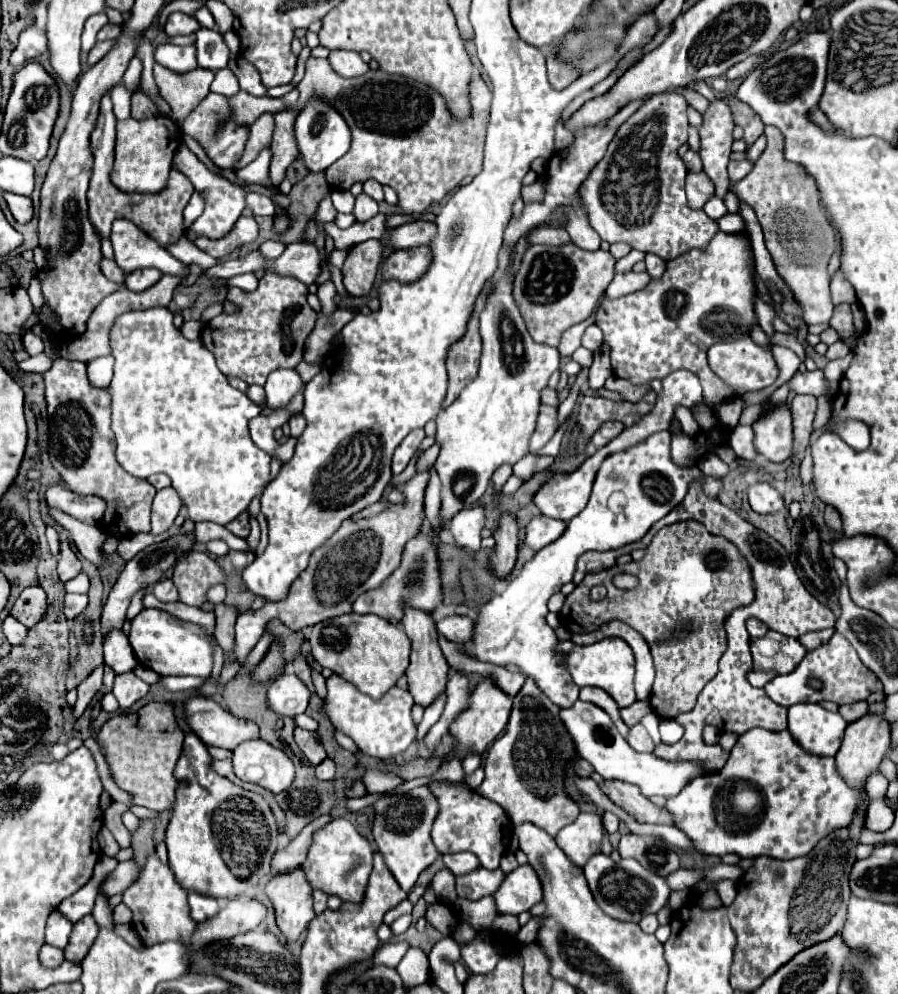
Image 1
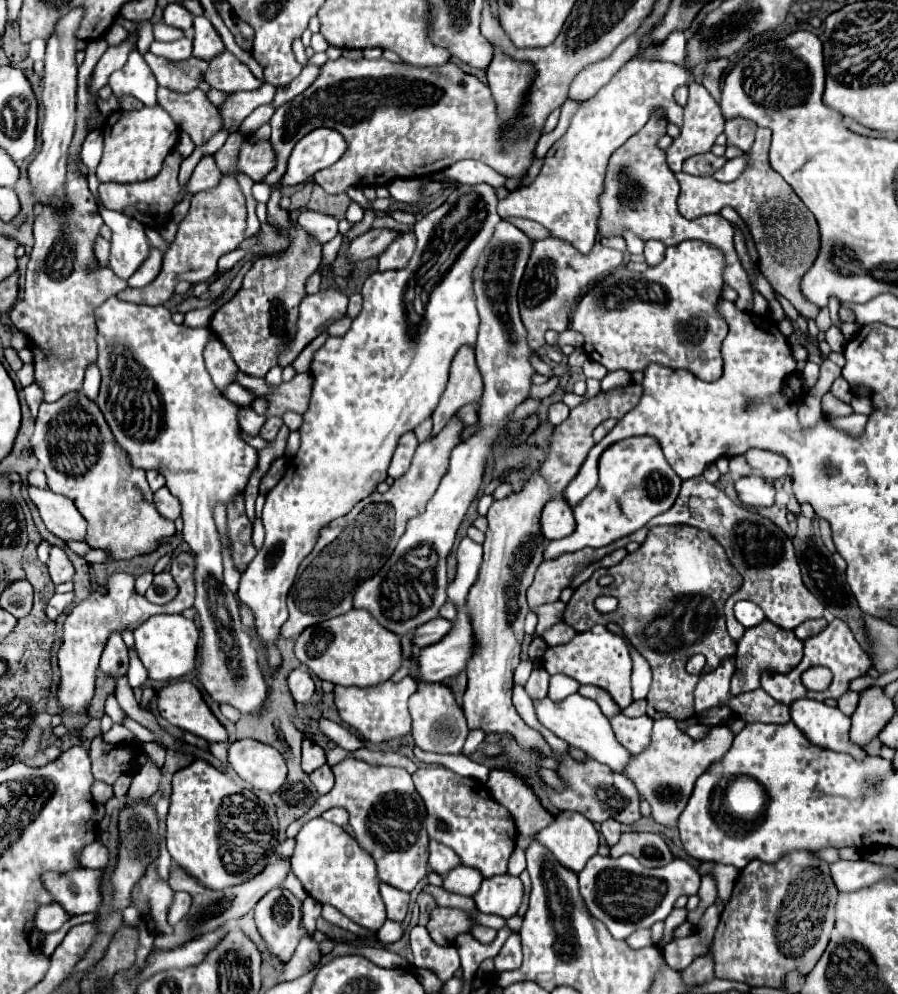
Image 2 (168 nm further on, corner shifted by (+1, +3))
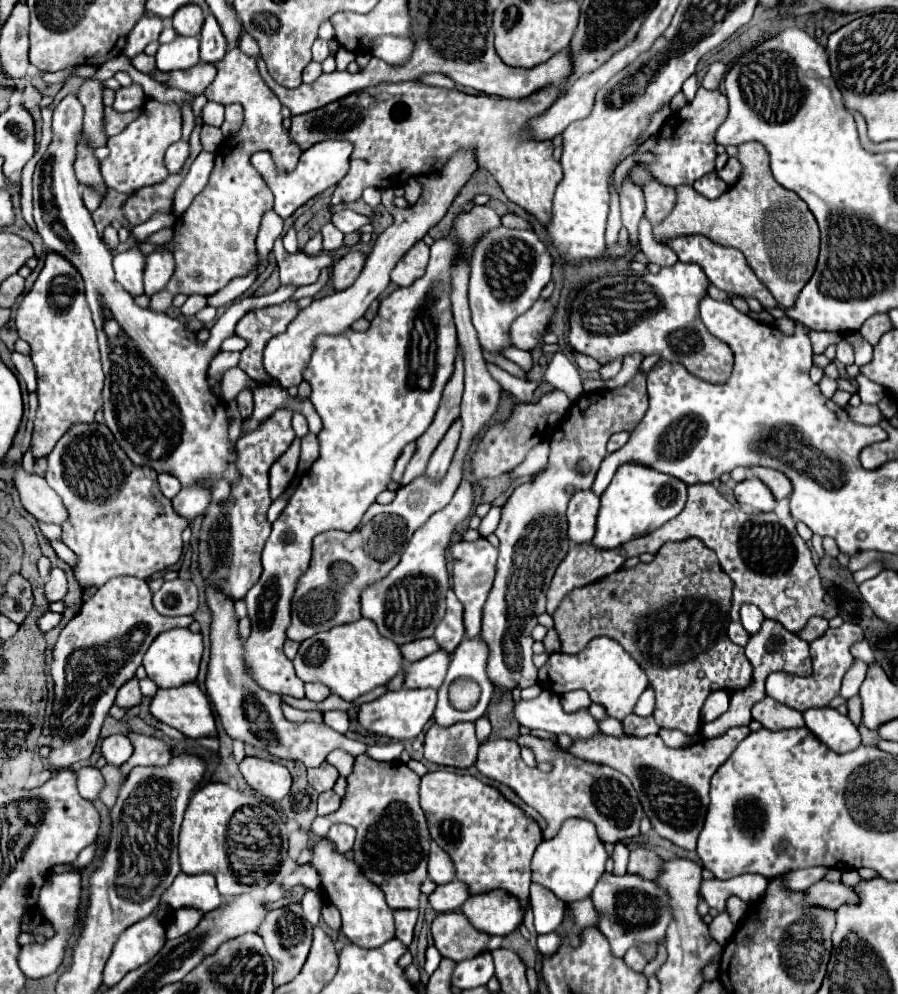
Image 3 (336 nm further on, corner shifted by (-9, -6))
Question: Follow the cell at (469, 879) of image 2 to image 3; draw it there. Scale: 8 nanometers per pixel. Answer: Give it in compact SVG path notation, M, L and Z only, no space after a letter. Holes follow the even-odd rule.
M453 880L453 882L447 882L447 884L441 884L435 888L433 894L429 894L429 904L435 912L443 914L443 912L453 912L453 910L459 910L465 900L469 898L469 890L465 884Z

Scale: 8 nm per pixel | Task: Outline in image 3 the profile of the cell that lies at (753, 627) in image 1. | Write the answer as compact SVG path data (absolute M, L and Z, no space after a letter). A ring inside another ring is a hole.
M743 604L741 606L741 624L747 628L749 634L757 634L765 616L761 614L761 610L755 604Z

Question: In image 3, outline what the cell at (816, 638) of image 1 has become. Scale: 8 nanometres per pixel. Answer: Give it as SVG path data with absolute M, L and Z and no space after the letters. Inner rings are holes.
M813 616L813 618L805 624L805 628L799 632L799 638L805 640L805 642L813 642L813 640L819 638L827 628L829 628L829 626L827 626L827 620L825 620L825 618Z

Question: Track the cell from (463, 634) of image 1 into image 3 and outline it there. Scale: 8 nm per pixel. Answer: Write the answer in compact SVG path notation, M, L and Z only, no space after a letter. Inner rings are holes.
M425 638L425 640L417 640L417 642L409 642L409 644L401 646L401 654L409 662L421 660L421 658L425 658L437 650L439 650L439 646L437 646L435 638Z

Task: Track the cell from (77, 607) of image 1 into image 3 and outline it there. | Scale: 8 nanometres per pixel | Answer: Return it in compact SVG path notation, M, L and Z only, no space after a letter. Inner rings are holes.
M45 612L41 618L39 618L39 628L41 632L49 632L51 628L55 628L61 620L61 614L55 614L55 612Z

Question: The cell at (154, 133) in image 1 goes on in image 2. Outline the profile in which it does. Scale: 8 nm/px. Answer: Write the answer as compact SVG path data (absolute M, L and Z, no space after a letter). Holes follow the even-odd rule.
M143 107L141 111L115 111L107 117L103 127L105 149L97 167L101 183L137 183L153 179L179 141L179 129L163 107Z

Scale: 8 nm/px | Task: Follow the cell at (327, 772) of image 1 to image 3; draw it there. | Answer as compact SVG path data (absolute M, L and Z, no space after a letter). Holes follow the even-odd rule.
M323 792L323 794L319 794L319 808L317 808L317 814L319 814L319 816L333 814L339 806L341 806L341 798L339 798L335 792Z

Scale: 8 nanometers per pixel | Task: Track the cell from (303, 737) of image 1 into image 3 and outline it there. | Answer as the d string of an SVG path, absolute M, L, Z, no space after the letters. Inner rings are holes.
M323 762L323 764L317 766L317 768L309 768L309 784L311 784L317 792L333 790L337 778L339 778L337 768L333 768L329 762Z

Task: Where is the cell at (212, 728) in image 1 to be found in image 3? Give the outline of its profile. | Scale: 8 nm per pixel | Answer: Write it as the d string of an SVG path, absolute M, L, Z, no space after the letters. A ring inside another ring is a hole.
M195 682L177 688L157 688L149 702L151 714L173 728L177 728L187 738L215 736L215 720L211 704Z

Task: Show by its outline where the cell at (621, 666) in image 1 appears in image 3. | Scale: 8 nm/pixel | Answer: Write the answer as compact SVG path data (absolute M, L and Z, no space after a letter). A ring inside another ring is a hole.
M595 638L579 654L551 654L547 664L539 668L539 686L549 688L555 694L567 694L571 690L587 690L591 700L605 708L611 718L625 718L633 712L639 696L649 686L641 666L617 644L613 638Z

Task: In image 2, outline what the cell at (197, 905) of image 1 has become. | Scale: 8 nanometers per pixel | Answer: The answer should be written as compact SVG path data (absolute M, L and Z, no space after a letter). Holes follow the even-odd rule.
M175 893L175 901L169 909L169 923L175 925L179 923L179 919L183 919L183 915L187 915L187 909L191 909L191 895L189 893Z

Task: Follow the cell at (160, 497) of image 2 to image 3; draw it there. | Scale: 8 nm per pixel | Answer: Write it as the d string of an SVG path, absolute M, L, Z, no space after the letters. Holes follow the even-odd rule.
M191 484L189 488L181 488L181 492L173 498L173 508L185 516L187 520L193 520L195 516L203 514L205 508L211 502L211 490L207 484Z

